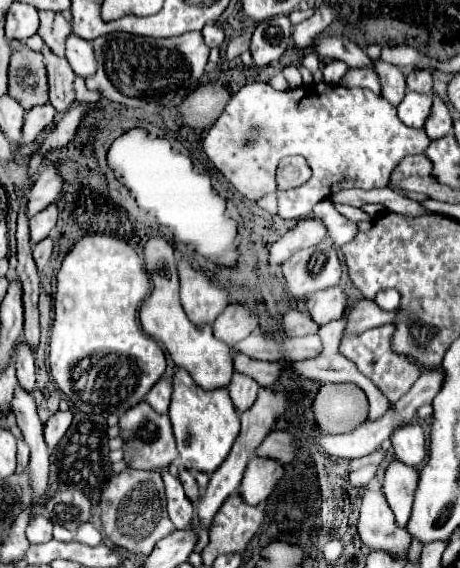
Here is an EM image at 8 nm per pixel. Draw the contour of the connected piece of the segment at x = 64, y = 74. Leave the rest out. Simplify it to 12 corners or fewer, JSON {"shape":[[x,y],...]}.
{"shape":[[42,51],[50,103],[58,113],[74,105],[74,71],[66,59]]}

